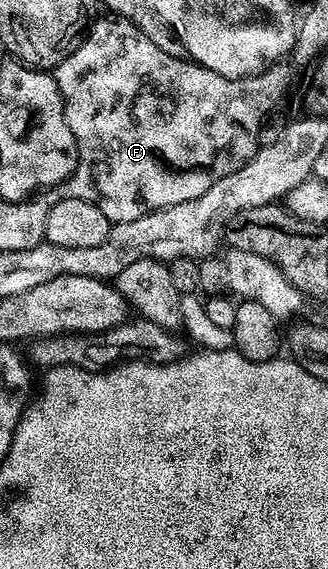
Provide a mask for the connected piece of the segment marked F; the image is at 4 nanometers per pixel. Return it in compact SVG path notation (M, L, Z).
M121 18L106 19L110 20L95 19L89 25L81 43L71 51L69 56L63 58L52 72L62 95L62 113L68 122L68 130L72 130L78 143L78 169L71 174L69 180L65 181L64 186L57 189L59 192L56 192L56 196L60 200L69 196L84 198L88 202L100 206L100 210L104 210L111 225L116 225L120 222L132 222L132 218L140 218L144 214L168 206L176 206L180 202L188 202L192 198L200 198L200 194L204 194L204 190L208 190L208 186L220 182L220 178L228 178L228 174L236 174L236 170L240 170L240 166L244 166L258 153L260 147L258 135L261 132L263 135L264 125L271 115L269 112L285 98L286 91L290 88L290 68L286 65L288 63L279 62L272 65L271 68L264 69L257 76L245 76L239 80L224 78L220 74L194 63L189 58L182 59L164 53L160 50L160 46L156 46L156 42L152 42L152 38L143 34L141 28L132 21Z

